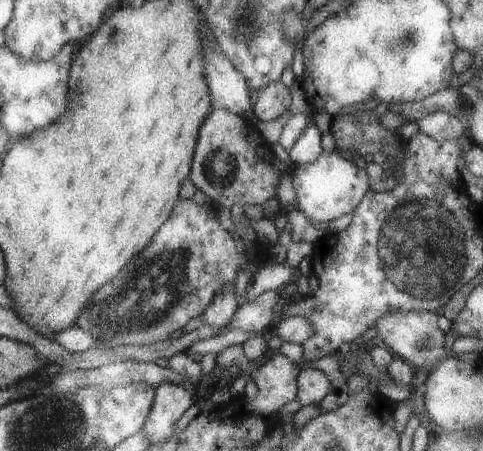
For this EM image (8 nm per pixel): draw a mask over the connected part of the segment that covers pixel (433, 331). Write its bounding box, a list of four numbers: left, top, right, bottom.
[373,309,451,370]

